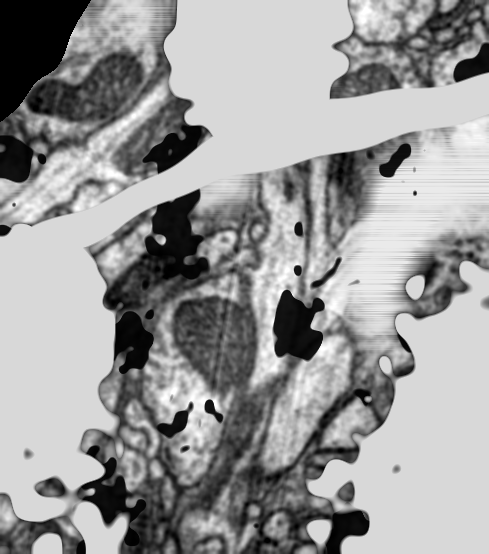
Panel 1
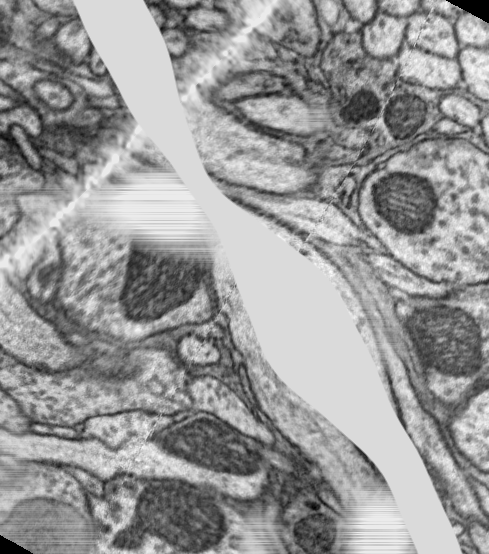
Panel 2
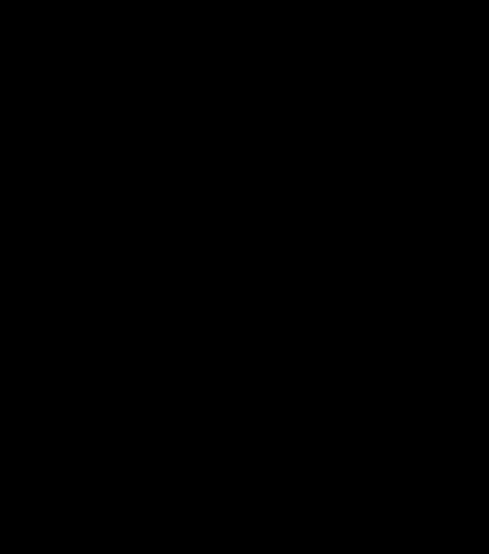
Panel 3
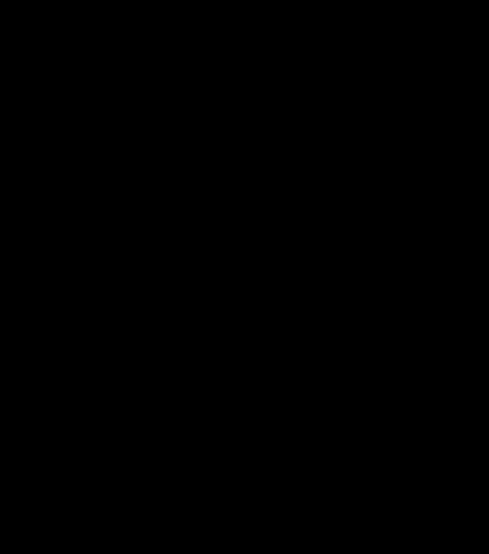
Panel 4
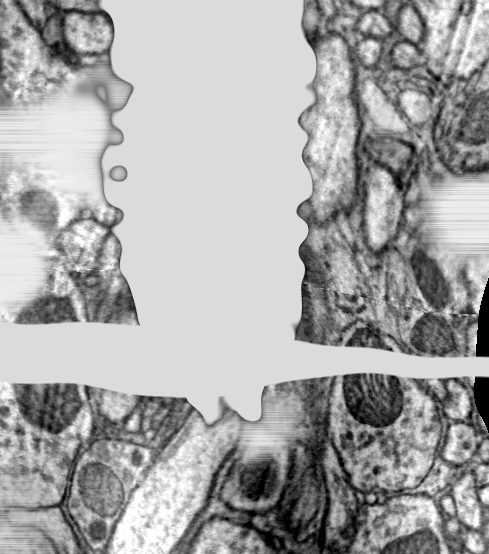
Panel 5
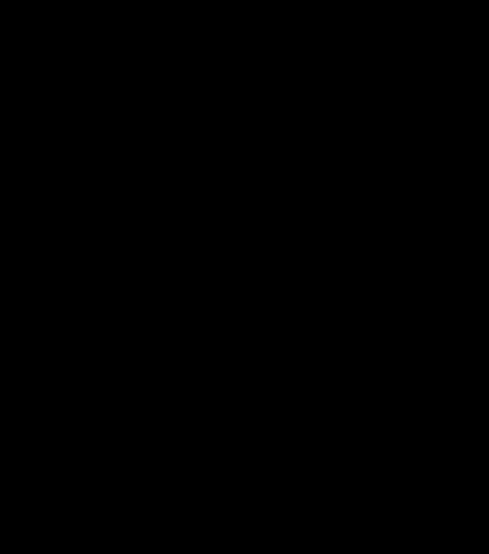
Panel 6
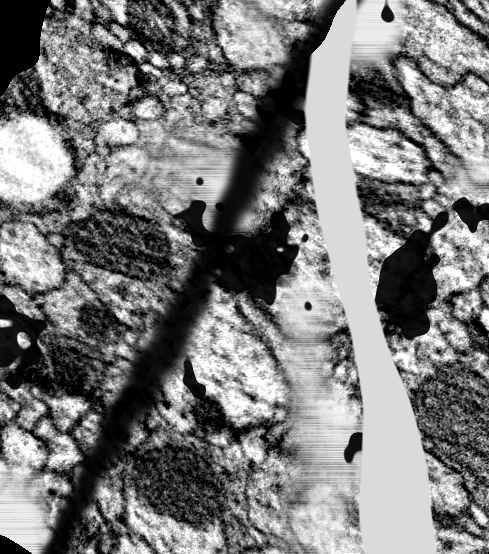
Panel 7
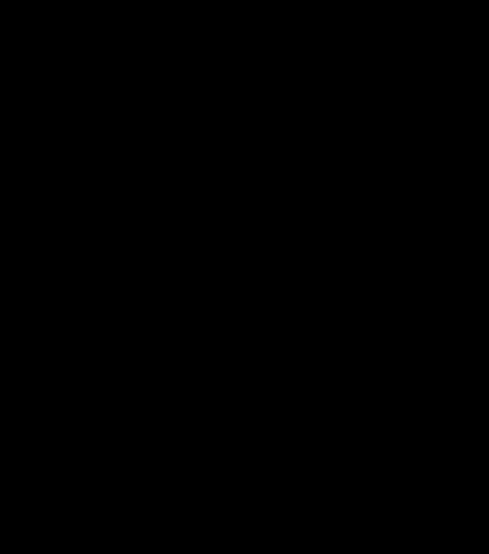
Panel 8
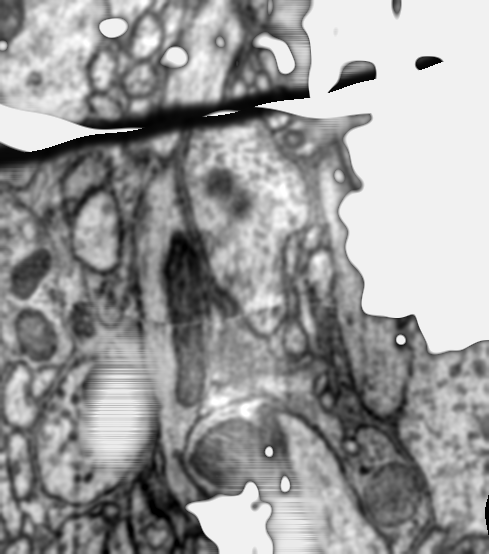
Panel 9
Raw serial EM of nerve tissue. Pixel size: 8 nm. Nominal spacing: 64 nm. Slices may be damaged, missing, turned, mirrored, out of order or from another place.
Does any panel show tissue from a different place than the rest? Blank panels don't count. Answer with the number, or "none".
7

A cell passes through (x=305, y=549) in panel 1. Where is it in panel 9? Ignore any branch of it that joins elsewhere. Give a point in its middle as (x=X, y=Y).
(x=103, y=67)

